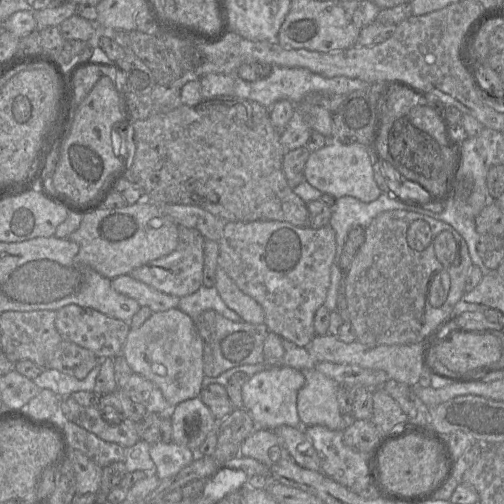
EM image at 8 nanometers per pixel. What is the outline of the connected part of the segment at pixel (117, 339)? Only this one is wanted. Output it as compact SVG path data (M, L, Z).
M76 304L66 305L56 311L55 327L62 340L73 342L93 352L99 359L121 355L130 330L129 323L111 318L93 308Z

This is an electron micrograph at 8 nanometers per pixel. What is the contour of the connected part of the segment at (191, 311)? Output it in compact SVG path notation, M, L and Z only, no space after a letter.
M201 285L194 293L181 297L177 308L189 315L194 322L206 310L214 310L234 322L242 321L242 318L235 311L227 307L215 286Z

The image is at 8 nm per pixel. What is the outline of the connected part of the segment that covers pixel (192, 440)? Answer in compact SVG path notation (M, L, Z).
M199 397L185 400L169 411L172 423L172 442L197 449L206 437L216 430L217 420Z

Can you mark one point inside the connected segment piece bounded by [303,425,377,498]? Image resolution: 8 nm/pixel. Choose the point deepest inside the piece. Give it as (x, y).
(346, 466)

